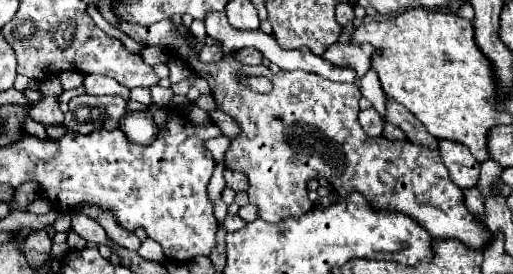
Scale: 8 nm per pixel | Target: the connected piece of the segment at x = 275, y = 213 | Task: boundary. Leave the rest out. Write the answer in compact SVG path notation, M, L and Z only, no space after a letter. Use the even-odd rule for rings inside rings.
M120 19L116 27L136 43L162 45L192 73L208 81L218 109L230 115L240 127L240 135L230 141L224 155L224 165L248 177L250 203L260 209L260 219L278 223L280 219L308 213L314 207L308 199L308 181L326 177L340 197L348 197L348 191L360 191L376 211L400 211L422 223L436 239L460 239L474 249L482 249L488 243L488 233L464 207L462 191L452 183L438 151L410 141L370 139L362 131L358 123L358 99L362 95L356 85L334 83L304 71L272 73L264 65L244 65L236 59L238 51L230 51L222 61L202 63L200 47L204 47L204 41L194 37L188 27L176 27L174 21L136 27ZM238 71L272 79L272 93L260 95L242 87L236 79Z

